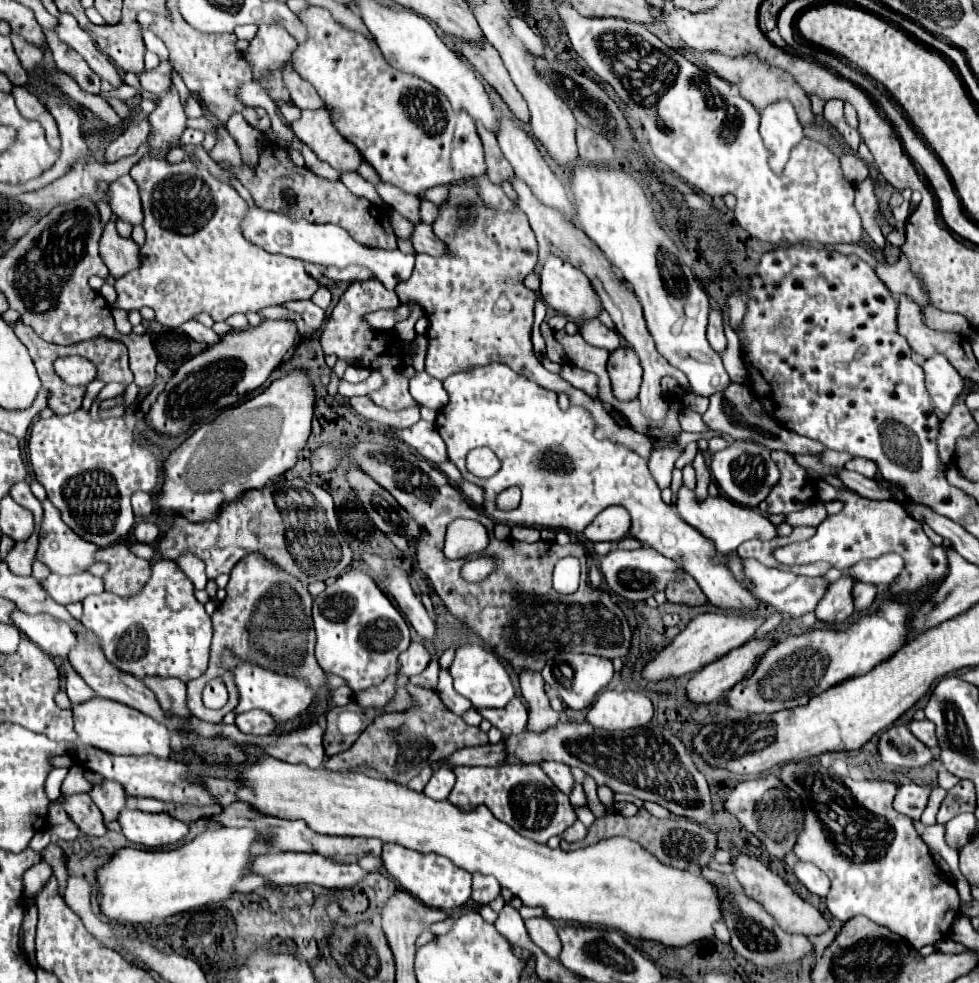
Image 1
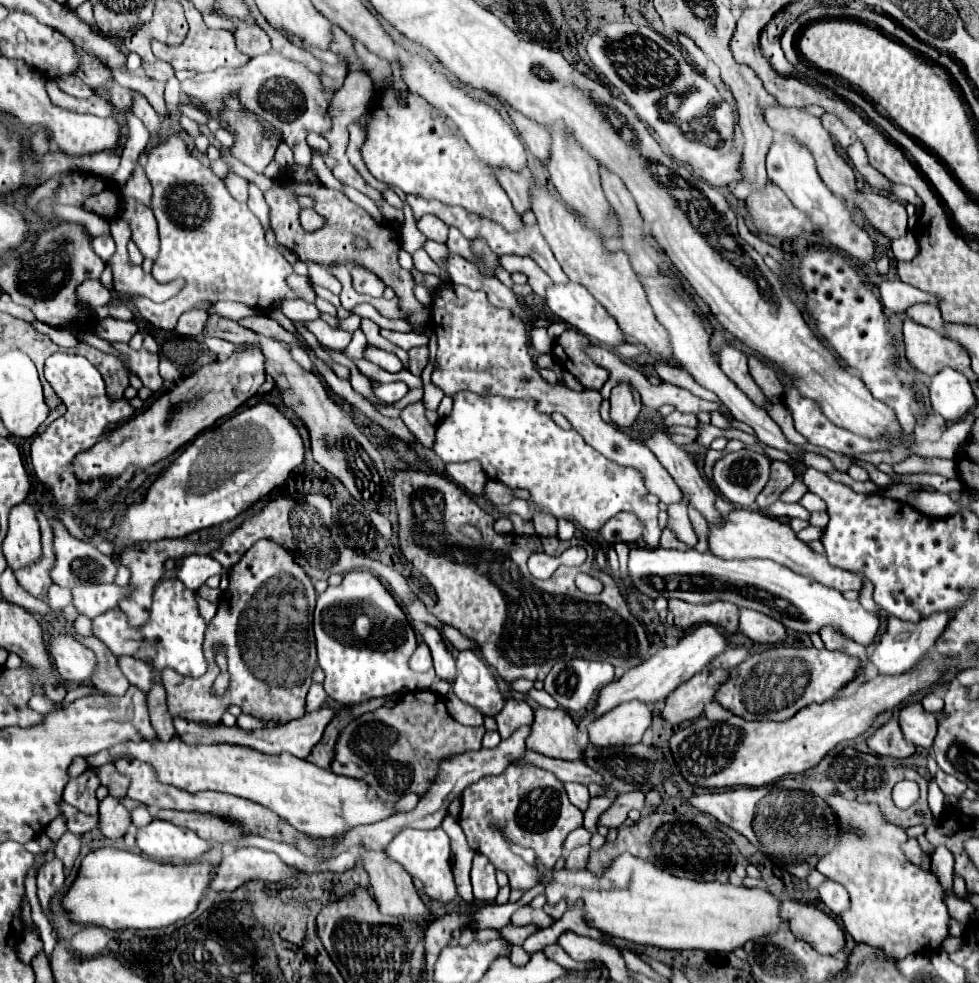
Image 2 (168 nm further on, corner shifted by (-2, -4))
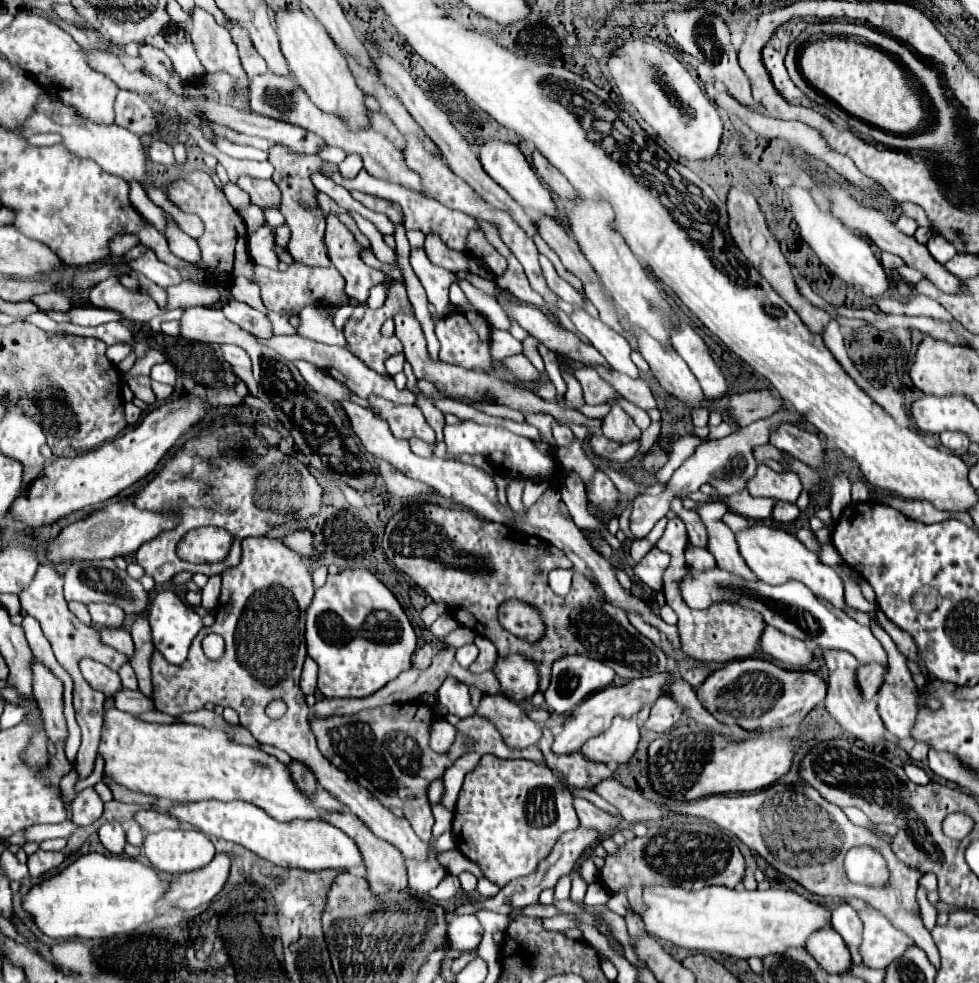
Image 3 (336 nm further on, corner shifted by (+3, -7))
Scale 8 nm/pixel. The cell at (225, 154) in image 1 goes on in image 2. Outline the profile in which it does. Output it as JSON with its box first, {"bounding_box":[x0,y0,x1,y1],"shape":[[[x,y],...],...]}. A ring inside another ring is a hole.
{"bounding_box":[222,174,248,202],"shape":[[[228,174],[226,178],[222,178],[226,188],[230,190],[230,194],[240,200],[240,202],[246,202],[248,200],[248,180],[246,178],[240,178],[240,176],[232,176]]]}

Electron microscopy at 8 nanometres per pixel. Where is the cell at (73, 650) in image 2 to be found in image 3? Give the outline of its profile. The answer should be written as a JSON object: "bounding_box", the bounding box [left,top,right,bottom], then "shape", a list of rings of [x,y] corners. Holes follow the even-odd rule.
{"bounding_box":[79,659,123,697],"shape":[[[83,659],[79,667],[81,667],[83,677],[91,683],[91,687],[103,691],[107,697],[115,697],[123,689],[119,675],[115,671],[111,671],[109,667],[105,667],[93,659]]]}

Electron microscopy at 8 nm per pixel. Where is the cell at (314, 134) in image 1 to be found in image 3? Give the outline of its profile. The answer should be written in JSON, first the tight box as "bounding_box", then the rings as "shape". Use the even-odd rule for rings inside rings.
{"bounding_box":[351,191,403,225],"shape":[[[351,191],[351,195],[353,195],[353,199],[357,199],[367,209],[387,215],[395,225],[403,225],[403,211],[397,203],[391,203],[391,201],[385,201],[385,199],[379,199],[379,197],[371,197],[371,195],[361,193],[361,191]]]}

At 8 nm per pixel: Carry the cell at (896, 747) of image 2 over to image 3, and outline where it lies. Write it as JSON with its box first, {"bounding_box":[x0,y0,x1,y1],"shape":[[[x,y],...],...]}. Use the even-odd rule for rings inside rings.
{"bounding_box":[823,649,883,745],"shape":[[[827,649],[823,651],[825,665],[829,669],[829,691],[825,697],[825,709],[829,715],[849,733],[863,739],[867,745],[875,745],[883,739],[883,721],[879,719],[879,713],[875,711],[875,703],[865,703],[855,687],[855,669],[859,663],[855,663],[853,655],[847,655],[847,651],[835,651]]]}

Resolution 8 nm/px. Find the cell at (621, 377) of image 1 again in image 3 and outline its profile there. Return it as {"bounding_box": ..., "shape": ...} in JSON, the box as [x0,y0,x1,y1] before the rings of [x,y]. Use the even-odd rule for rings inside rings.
{"bounding_box":[601,407,641,443],"shape":[[[611,407],[611,413],[603,419],[601,429],[607,439],[617,443],[631,443],[641,435],[641,429],[631,421],[631,417],[627,417],[627,413],[623,413],[621,407]]]}

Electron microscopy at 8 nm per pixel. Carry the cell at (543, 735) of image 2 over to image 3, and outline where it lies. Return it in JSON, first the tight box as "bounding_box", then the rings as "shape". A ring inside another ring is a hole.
{"bounding_box":[537,729,613,791],"shape":[[[543,729],[543,737],[537,743],[539,749],[545,755],[545,763],[551,771],[559,773],[565,777],[565,785],[569,791],[575,789],[589,789],[593,791],[595,785],[599,785],[605,779],[613,779],[613,771],[603,765],[603,763],[591,763],[587,759],[583,759],[581,753],[575,755],[551,755],[549,747],[553,743],[553,733]]]}

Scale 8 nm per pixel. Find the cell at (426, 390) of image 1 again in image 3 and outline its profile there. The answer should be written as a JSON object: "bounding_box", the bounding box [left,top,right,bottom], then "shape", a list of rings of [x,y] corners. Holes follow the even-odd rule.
{"bounding_box":[267,312,297,335],"shape":[[[270,312],[267,314],[267,318],[272,324],[274,335],[295,335],[297,332],[295,328],[288,322],[289,317],[285,314],[276,314]],[[283,316],[283,317],[282,317]]]}

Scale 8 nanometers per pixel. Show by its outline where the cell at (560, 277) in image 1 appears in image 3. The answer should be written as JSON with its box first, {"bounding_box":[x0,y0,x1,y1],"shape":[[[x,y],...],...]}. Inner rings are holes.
{"bounding_box":[571,305,641,379],"shape":[[[579,305],[575,307],[571,321],[593,343],[593,347],[601,351],[601,355],[605,357],[605,361],[609,363],[611,369],[617,369],[619,373],[625,373],[633,379],[641,377],[639,369],[631,361],[631,347],[623,335],[617,335],[605,323],[601,323],[599,319],[593,319]]]}

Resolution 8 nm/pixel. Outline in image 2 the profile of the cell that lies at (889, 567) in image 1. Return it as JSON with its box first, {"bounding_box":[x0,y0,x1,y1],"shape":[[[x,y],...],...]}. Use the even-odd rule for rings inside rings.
{"bounding_box":[708,508,862,590],"shape":[[[734,508],[730,514],[724,516],[722,524],[708,524],[708,546],[710,552],[718,558],[730,560],[730,558],[768,558],[782,566],[788,566],[790,570],[810,576],[816,582],[822,582],[826,586],[844,590],[862,590],[862,576],[832,568],[826,560],[826,556],[816,556],[802,540],[796,538],[794,530],[788,524],[782,524],[780,520],[766,516],[760,510],[746,510],[746,508]]]}

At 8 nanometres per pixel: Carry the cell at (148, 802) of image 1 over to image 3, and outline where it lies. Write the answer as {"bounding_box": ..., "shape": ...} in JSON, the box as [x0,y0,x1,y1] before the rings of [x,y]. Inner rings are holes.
{"bounding_box":[127,823,143,847],"shape":[[[131,823],[127,827],[127,843],[129,845],[135,845],[135,847],[141,847],[143,845],[143,831],[139,829],[139,825]]]}

